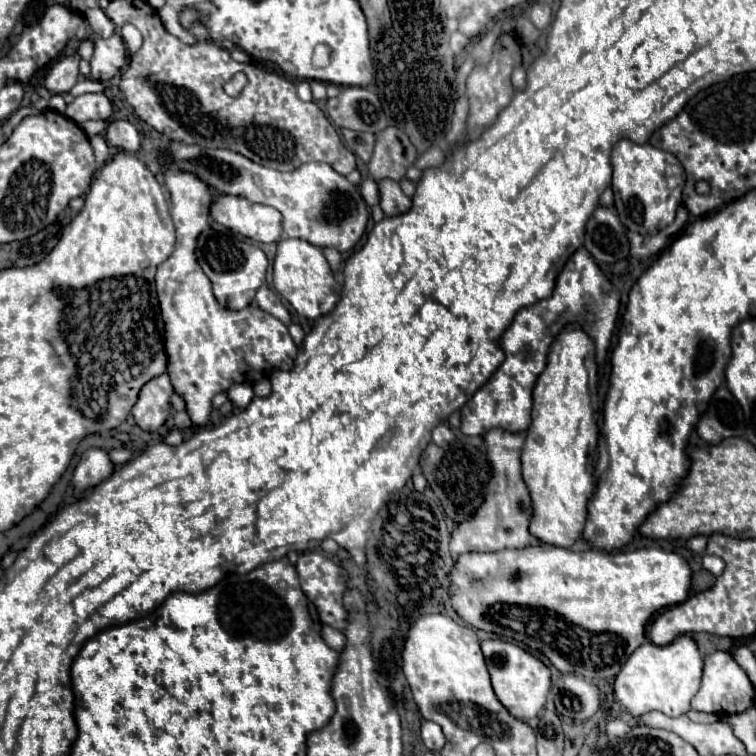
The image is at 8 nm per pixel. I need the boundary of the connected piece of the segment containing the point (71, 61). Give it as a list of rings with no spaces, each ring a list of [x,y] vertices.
[[[74,52],[72,56],[64,56],[60,60],[56,60],[46,76],[46,88],[52,94],[64,94],[70,92],[70,88],[78,82],[80,72],[78,72],[78,62],[80,62],[80,54]]]

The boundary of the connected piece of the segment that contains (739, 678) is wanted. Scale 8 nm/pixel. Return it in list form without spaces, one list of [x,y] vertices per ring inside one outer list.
[[[716,652],[704,658],[702,686],[692,700],[694,710],[712,712],[718,716],[738,714],[738,712],[744,712],[748,706],[752,706],[752,698],[754,698],[754,688],[752,688],[752,682],[748,680],[748,674],[734,662],[734,658],[728,652]]]

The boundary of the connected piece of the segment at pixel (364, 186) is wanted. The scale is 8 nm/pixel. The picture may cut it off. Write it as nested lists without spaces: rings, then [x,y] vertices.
[[[364,180],[362,184],[360,184],[360,194],[362,194],[362,198],[364,198],[364,202],[368,204],[368,206],[374,206],[374,204],[378,204],[378,184],[374,182],[374,180]]]

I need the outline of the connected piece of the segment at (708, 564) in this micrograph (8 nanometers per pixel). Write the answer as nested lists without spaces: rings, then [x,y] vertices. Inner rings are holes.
[[[706,554],[706,556],[702,558],[702,566],[704,566],[708,572],[712,572],[714,576],[720,576],[720,574],[724,572],[724,560],[718,558],[718,556]]]

